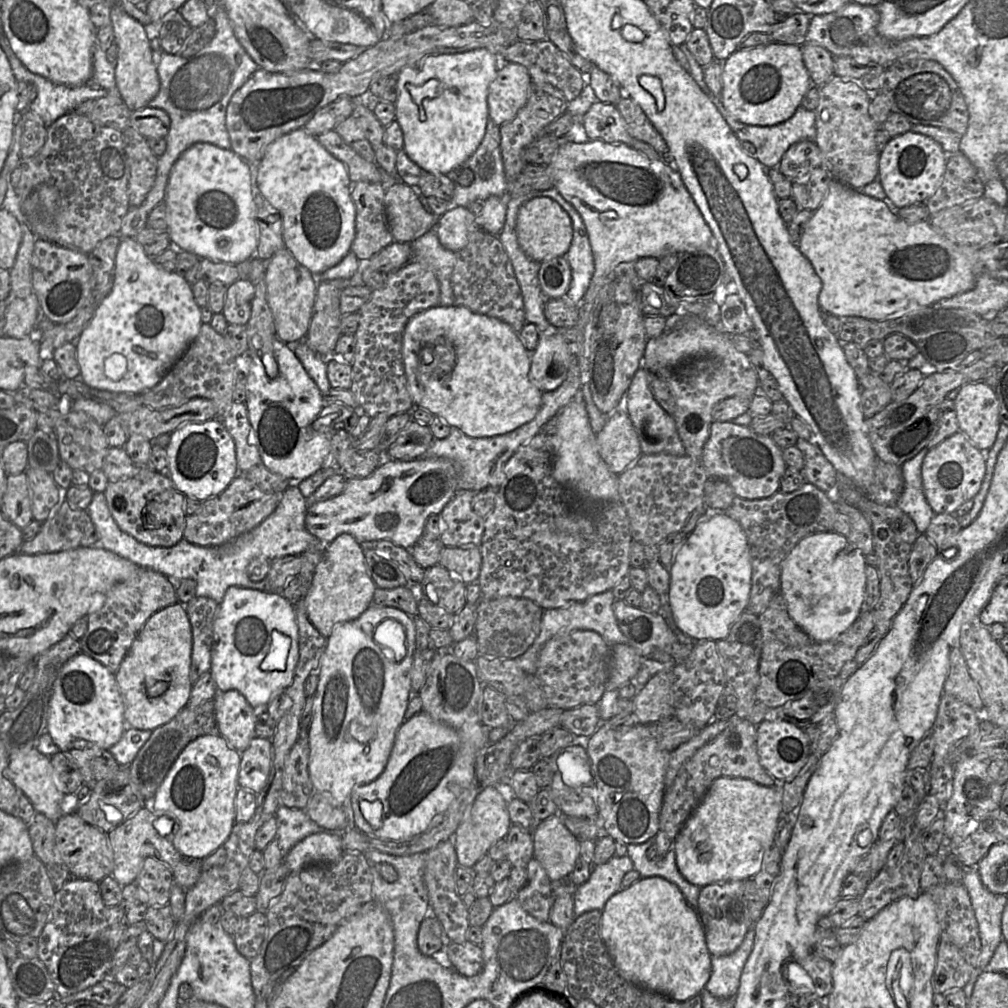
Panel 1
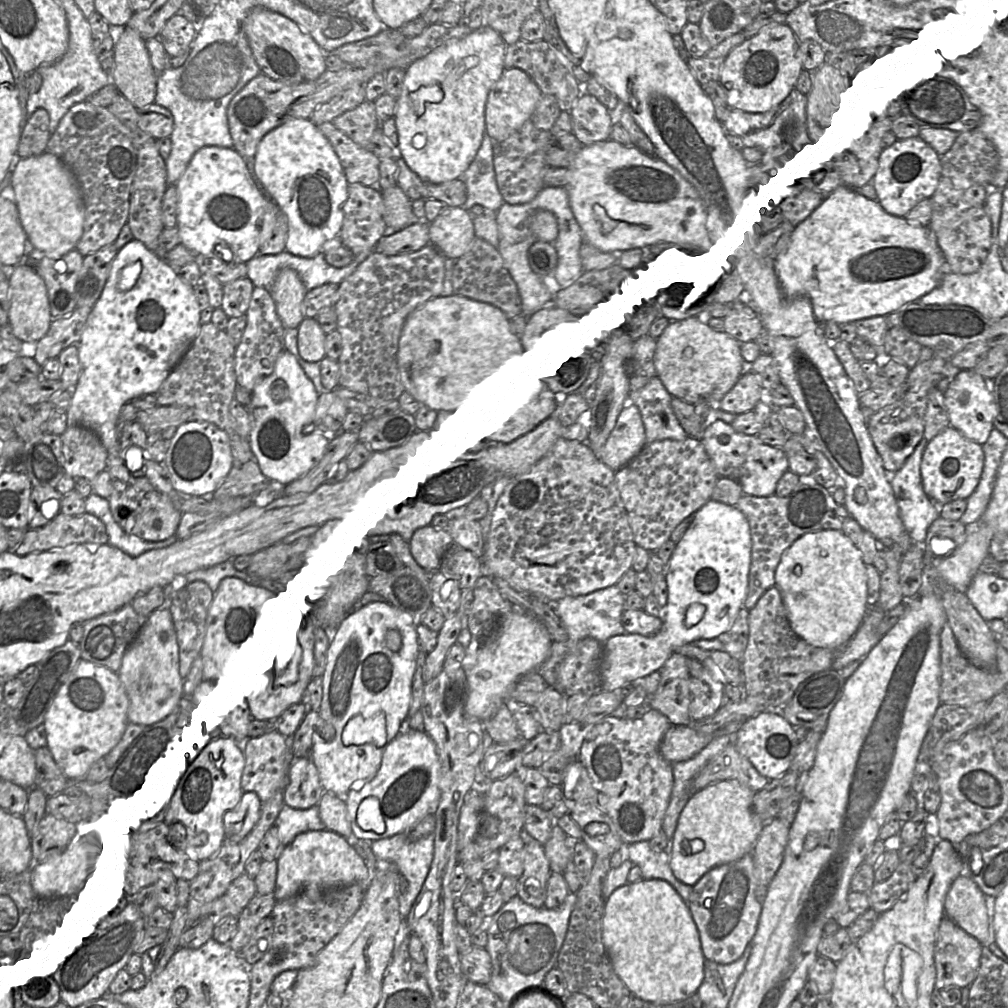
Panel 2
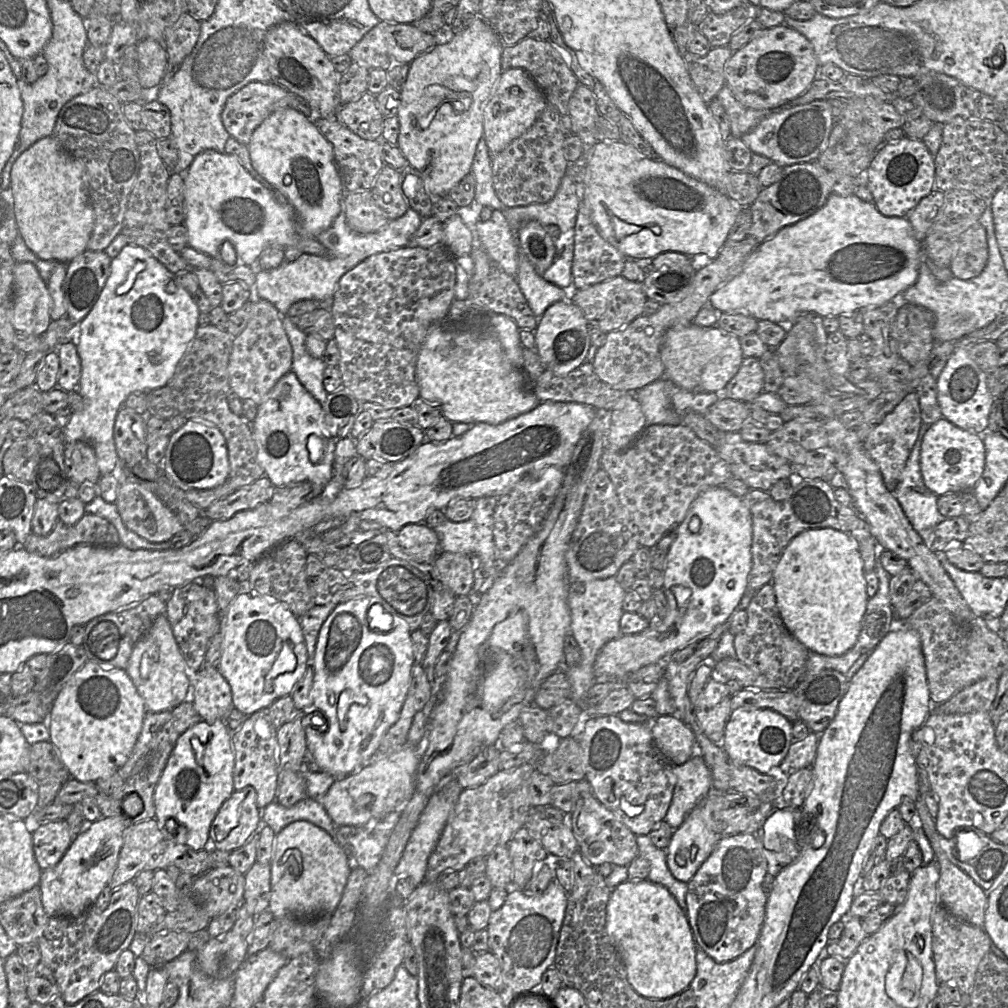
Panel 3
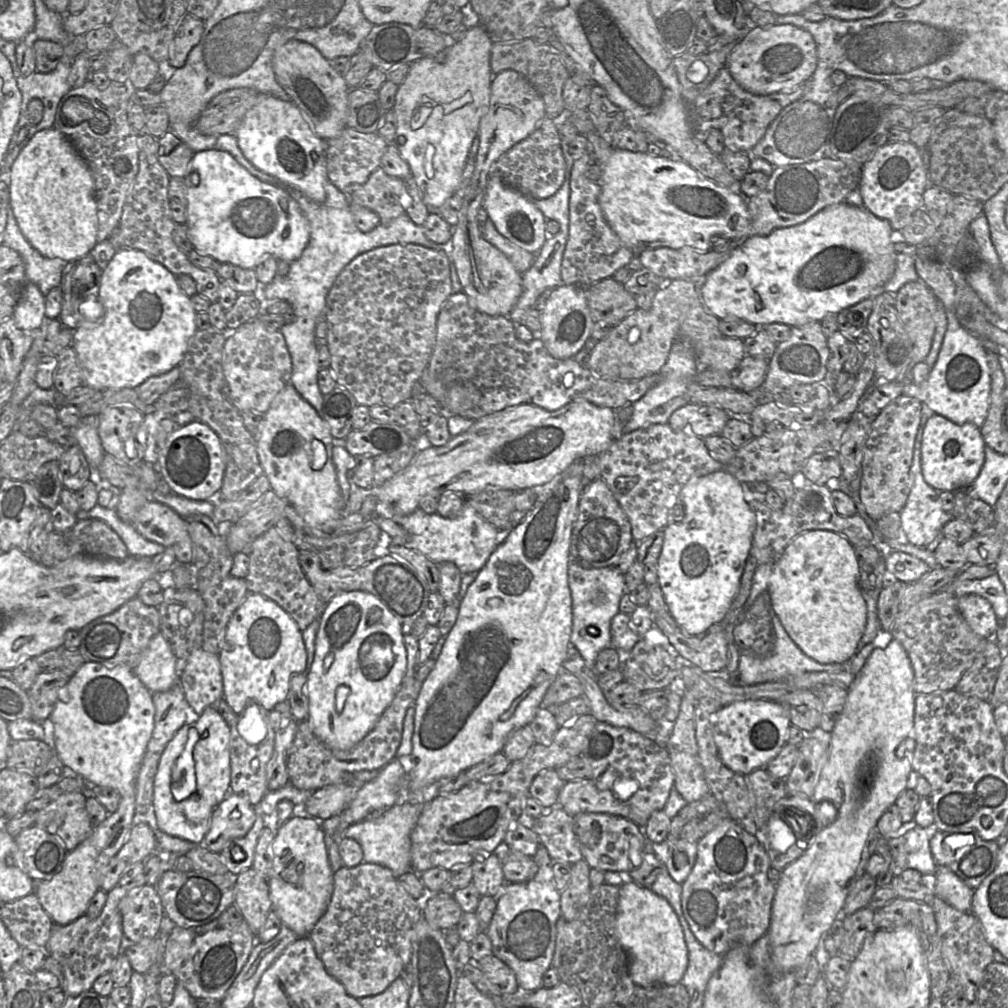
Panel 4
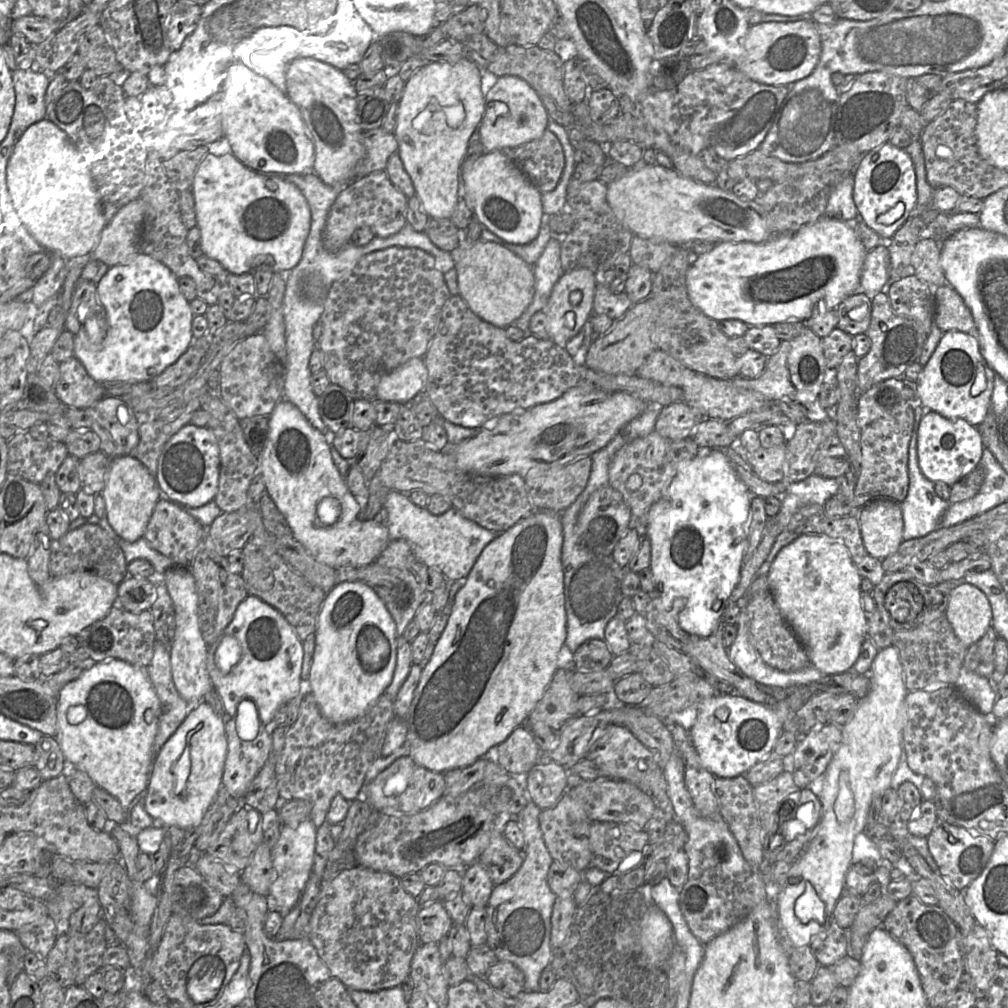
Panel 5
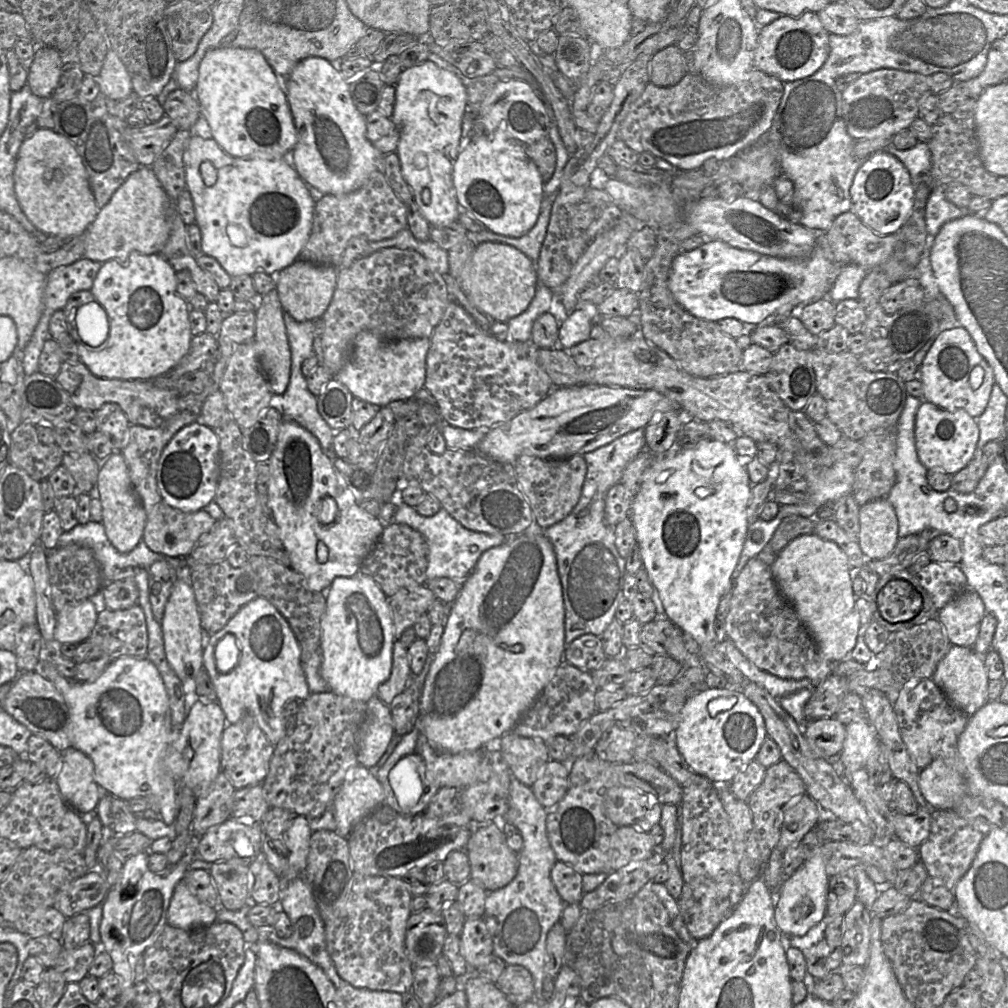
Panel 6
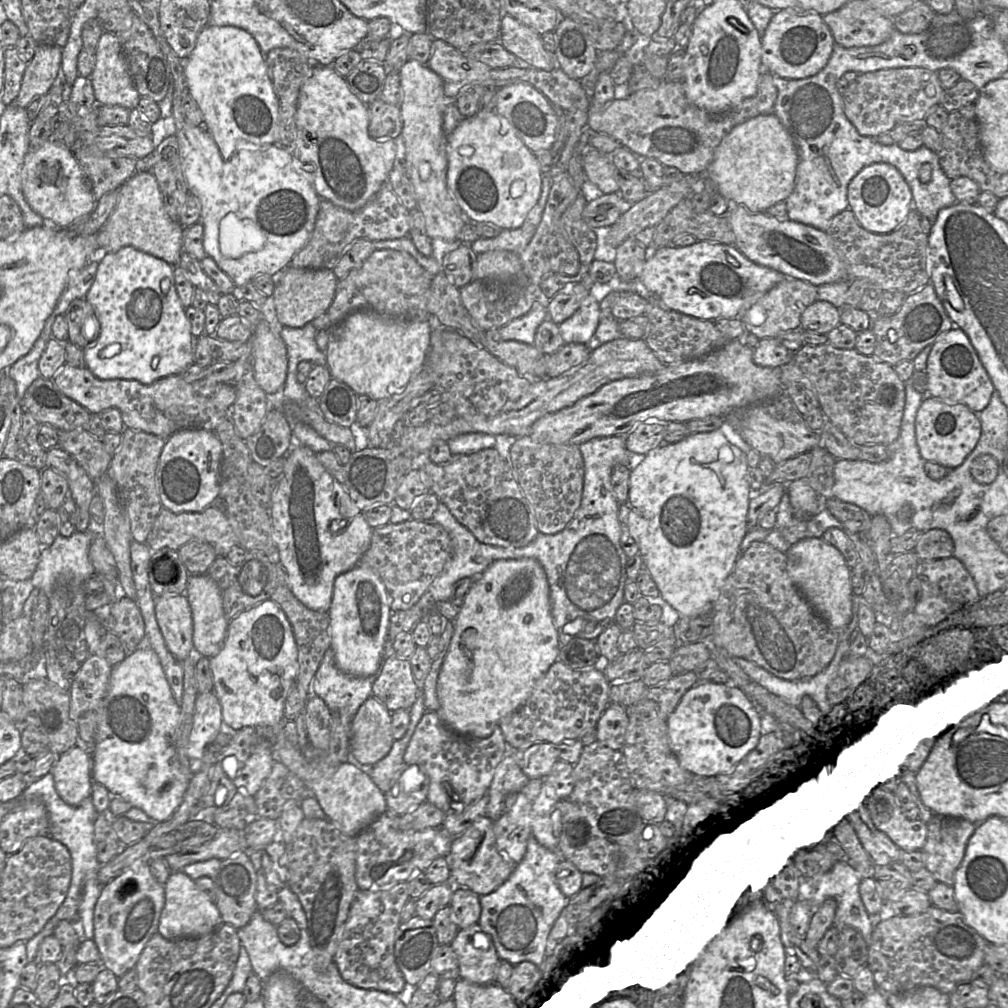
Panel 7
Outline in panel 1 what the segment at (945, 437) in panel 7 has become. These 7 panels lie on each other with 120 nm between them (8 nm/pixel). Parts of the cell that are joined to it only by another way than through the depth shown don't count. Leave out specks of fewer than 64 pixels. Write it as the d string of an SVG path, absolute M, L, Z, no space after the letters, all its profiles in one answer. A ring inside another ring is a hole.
M960 430L929 450L922 463L922 485L926 499L935 514L955 514L960 505L972 500L985 477L984 453Z

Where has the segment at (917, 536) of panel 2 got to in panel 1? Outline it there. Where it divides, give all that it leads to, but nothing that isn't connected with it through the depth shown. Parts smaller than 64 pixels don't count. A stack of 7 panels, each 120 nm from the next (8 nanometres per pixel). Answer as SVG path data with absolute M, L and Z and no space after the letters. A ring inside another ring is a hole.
M924 447L916 456L901 465L904 489L896 503L914 521L920 534L926 532L935 514L922 485L922 463L928 452L928 447Z

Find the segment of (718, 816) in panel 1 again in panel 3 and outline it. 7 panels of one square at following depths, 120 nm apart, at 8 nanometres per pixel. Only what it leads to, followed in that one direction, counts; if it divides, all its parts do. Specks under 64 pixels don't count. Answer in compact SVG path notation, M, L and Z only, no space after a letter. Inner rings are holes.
M703 800L673 831L666 860L673 877L688 883L723 836L709 830L702 818Z

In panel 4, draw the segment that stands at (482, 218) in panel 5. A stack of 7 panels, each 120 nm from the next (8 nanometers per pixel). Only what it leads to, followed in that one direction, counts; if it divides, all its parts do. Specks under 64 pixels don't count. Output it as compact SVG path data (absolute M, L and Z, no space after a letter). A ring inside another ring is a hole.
M499 175L489 177L483 208L500 234L520 248L537 254L547 239L546 218L534 200L506 186Z

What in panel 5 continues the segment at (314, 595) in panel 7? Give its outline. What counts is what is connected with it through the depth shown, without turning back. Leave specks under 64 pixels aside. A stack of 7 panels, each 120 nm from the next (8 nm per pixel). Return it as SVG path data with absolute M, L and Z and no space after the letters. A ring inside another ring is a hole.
M285 398L276 404L268 417L268 436L258 459L259 471L263 476L266 493L287 520L293 538L301 543L317 562L334 569L344 566L359 568L374 563L390 541L388 529L375 520L358 519L359 503L349 491L345 478L333 462L330 451L331 439L314 428L299 408ZM325 497L336 498L340 503L340 516L329 526L322 525L316 514L319 502Z

